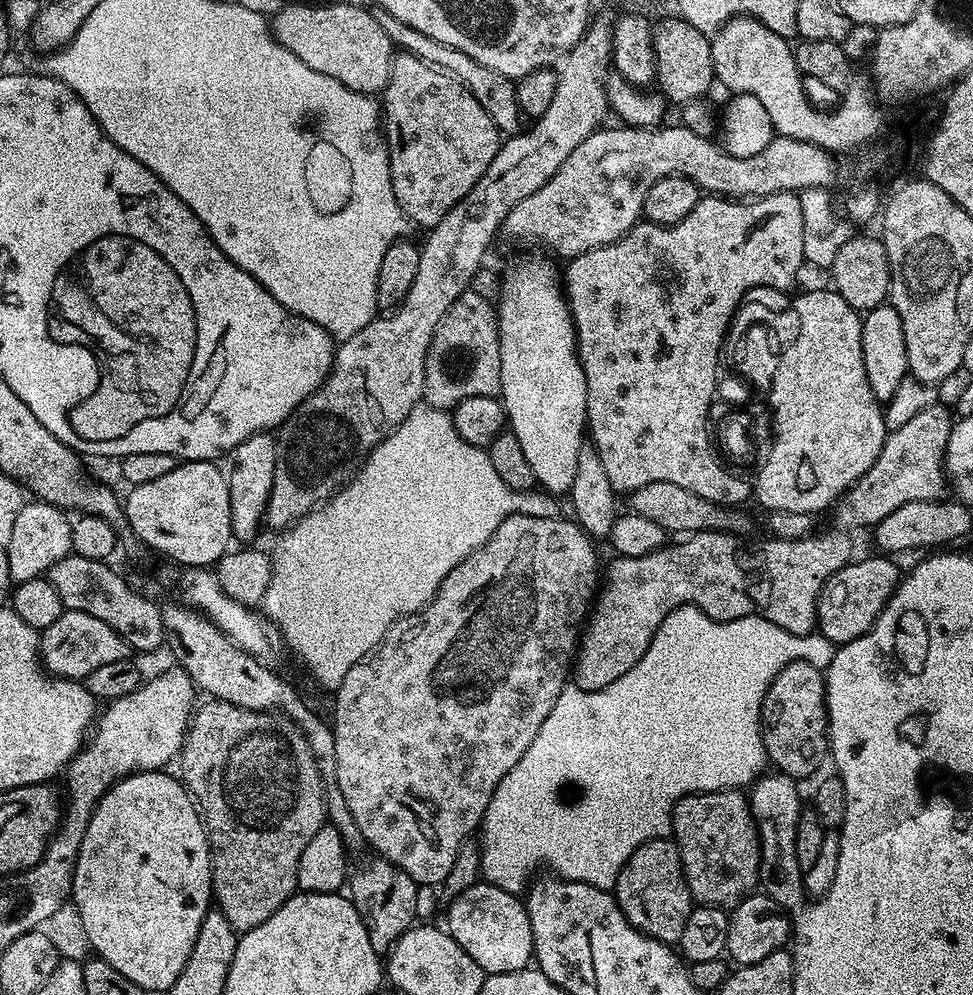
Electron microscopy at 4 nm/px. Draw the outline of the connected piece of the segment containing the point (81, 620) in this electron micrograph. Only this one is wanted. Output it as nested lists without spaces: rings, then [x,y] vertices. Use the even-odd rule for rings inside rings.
[[[65,610],[58,618],[58,622],[53,622],[51,626],[46,626],[39,633],[40,637],[40,659],[47,671],[54,676],[60,676],[64,680],[83,681],[88,674],[97,670],[98,667],[109,665],[110,662],[120,663],[129,659],[130,647],[122,637],[117,634],[112,627],[99,618],[94,618],[93,614],[82,612],[71,612]]]

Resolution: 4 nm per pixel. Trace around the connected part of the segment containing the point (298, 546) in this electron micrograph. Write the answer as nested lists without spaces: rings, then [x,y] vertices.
[[[419,403],[399,426],[385,438],[382,443],[369,452],[366,459],[361,463],[360,471],[332,497],[331,500],[317,506],[313,512],[307,512],[304,517],[293,524],[292,527],[283,529],[279,533],[280,541],[276,544],[276,549],[271,549],[272,577],[270,586],[266,586],[266,594],[262,601],[262,612],[267,619],[276,625],[280,632],[283,643],[300,659],[300,664],[328,690],[334,690],[346,678],[346,673],[350,671],[350,666],[354,666],[363,656],[369,656],[375,648],[384,640],[384,636],[394,626],[397,620],[404,616],[409,616],[419,612],[421,608],[427,606],[436,597],[438,586],[454,570],[454,566],[462,563],[466,557],[474,550],[478,550],[502,526],[502,522],[507,516],[533,516],[534,518],[546,518],[547,520],[557,519],[561,515],[560,504],[555,495],[543,490],[533,490],[530,492],[515,492],[502,482],[502,478],[494,471],[494,466],[490,462],[487,451],[478,446],[470,446],[458,434],[454,426],[451,415],[443,408],[435,408],[426,403]]]

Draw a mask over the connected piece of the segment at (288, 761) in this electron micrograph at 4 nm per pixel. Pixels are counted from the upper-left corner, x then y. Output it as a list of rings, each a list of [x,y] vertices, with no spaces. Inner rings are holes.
[[[215,698],[201,703],[195,709],[191,724],[188,725],[188,735],[184,737],[184,746],[180,750],[178,776],[186,785],[189,796],[196,802],[197,809],[204,822],[204,831],[208,833],[208,847],[212,853],[212,895],[215,907],[222,914],[226,914],[226,922],[238,934],[254,930],[254,926],[262,926],[270,914],[274,914],[297,891],[298,862],[302,858],[302,850],[310,843],[310,838],[322,830],[322,826],[328,819],[327,798],[325,796],[325,780],[319,772],[319,764],[315,754],[310,748],[303,730],[299,728],[289,717],[281,715],[278,711],[262,711],[256,709],[244,709],[242,706],[234,706],[225,700]]]

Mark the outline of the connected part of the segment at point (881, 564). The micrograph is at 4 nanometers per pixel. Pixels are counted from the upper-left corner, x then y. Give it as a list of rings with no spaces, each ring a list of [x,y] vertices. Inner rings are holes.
[[[875,555],[865,560],[853,559],[822,586],[816,603],[816,628],[819,635],[825,636],[832,644],[849,644],[854,642],[854,638],[865,636],[874,626],[878,614],[882,614],[888,599],[896,593],[896,587],[902,579],[902,568],[887,555]]]

